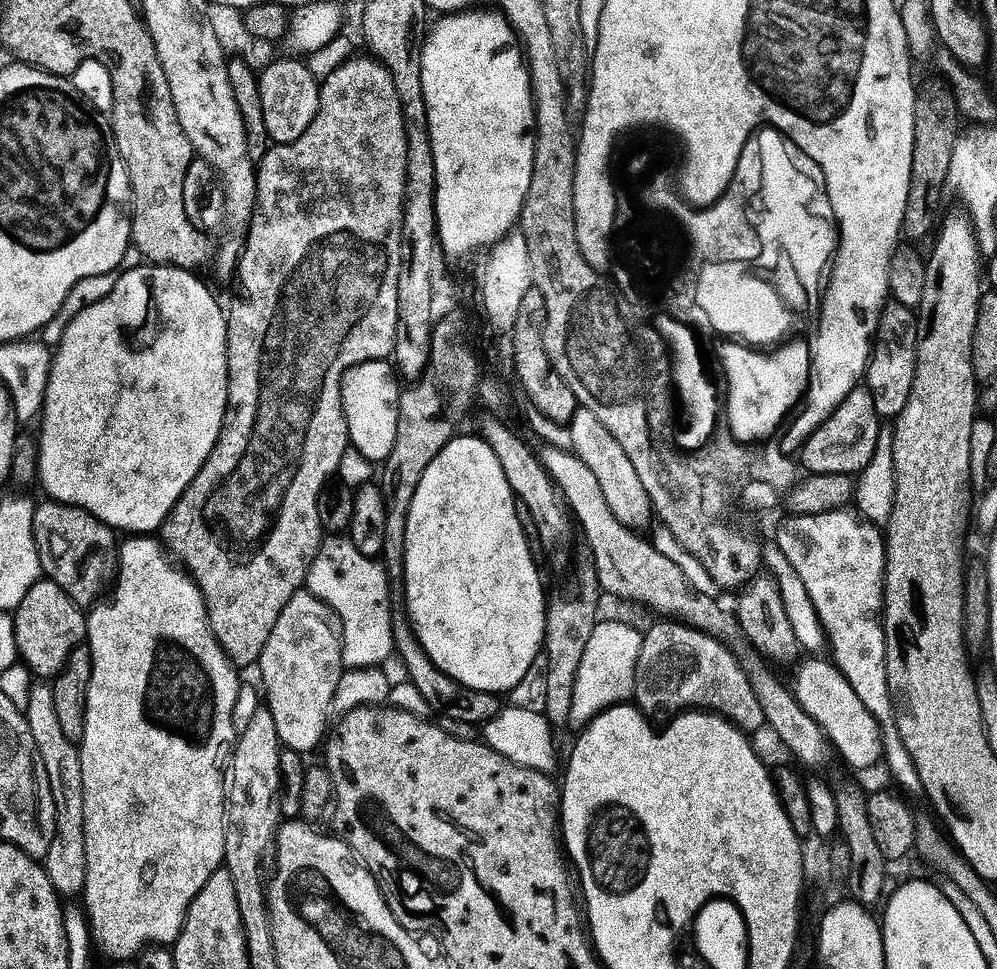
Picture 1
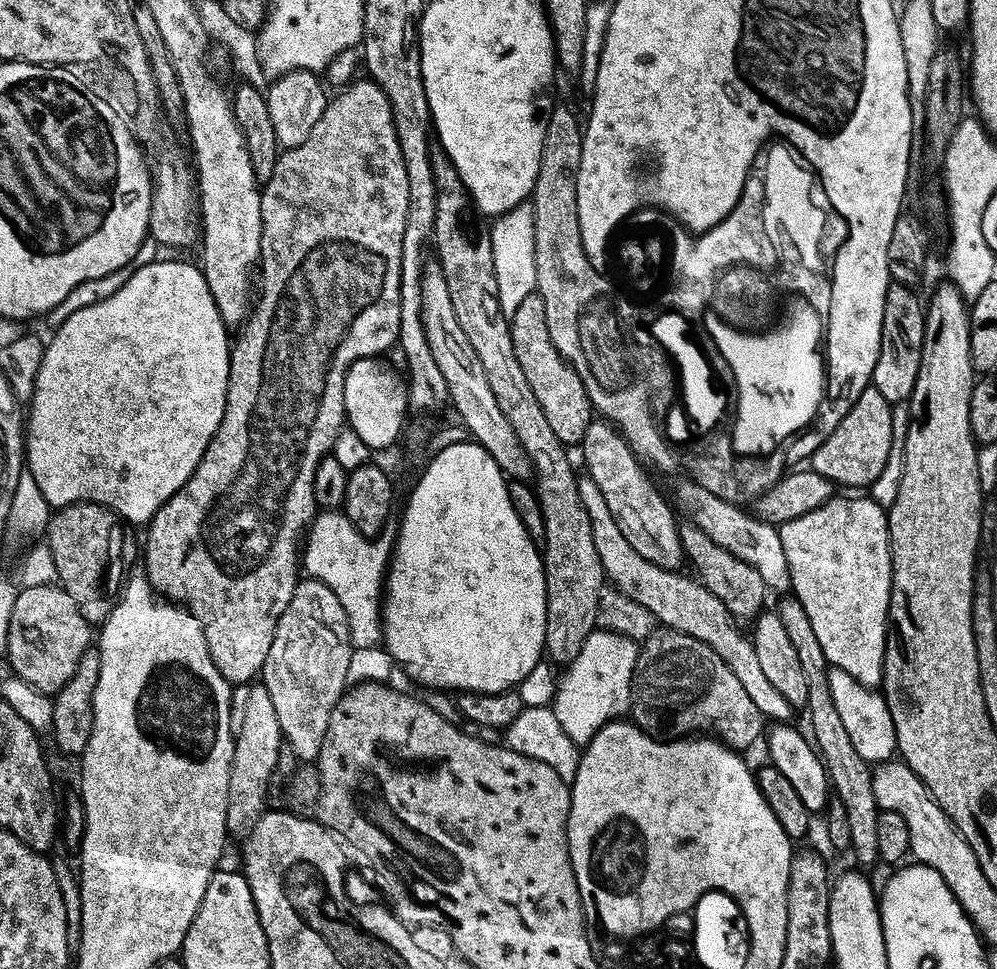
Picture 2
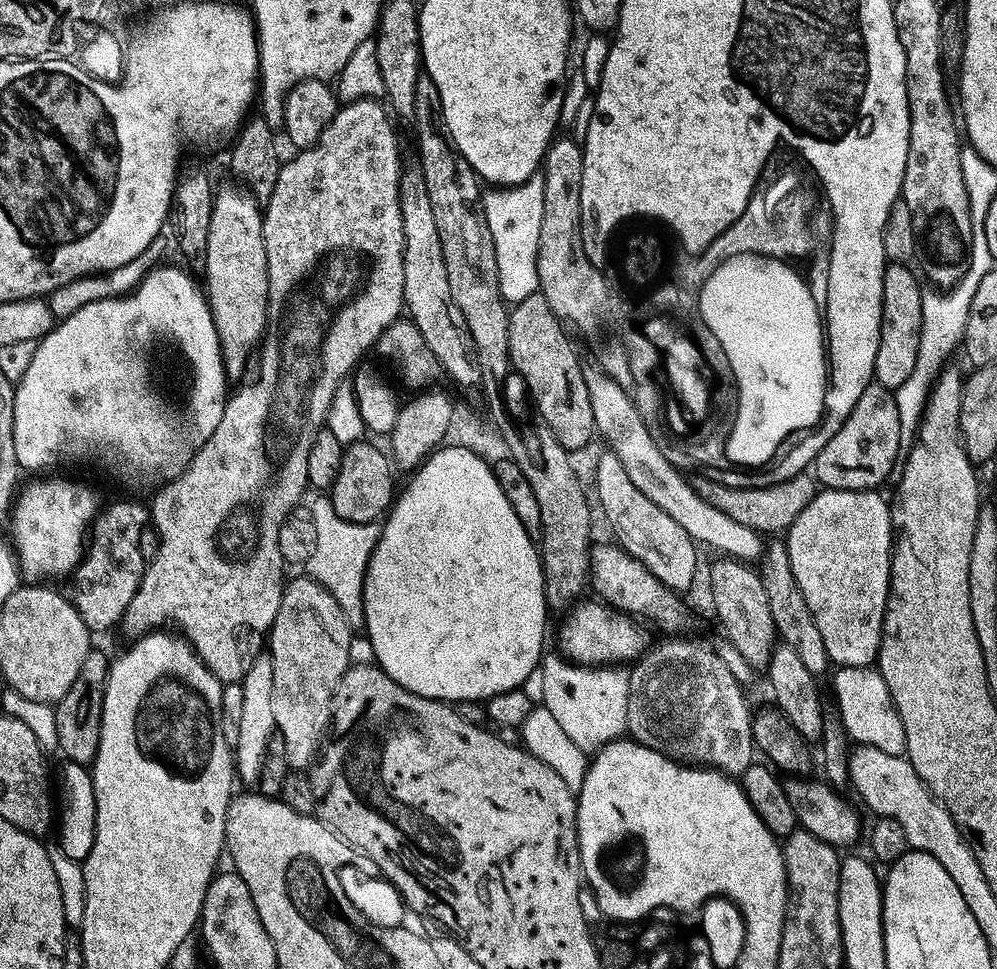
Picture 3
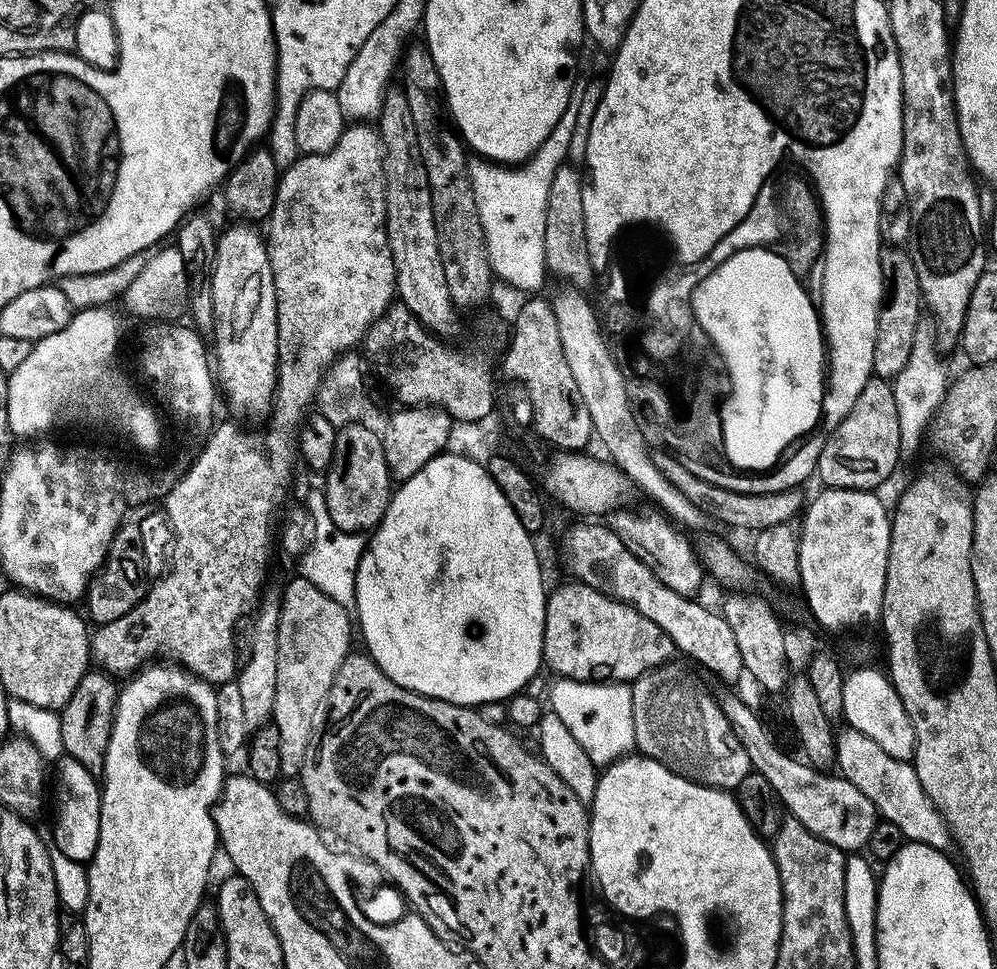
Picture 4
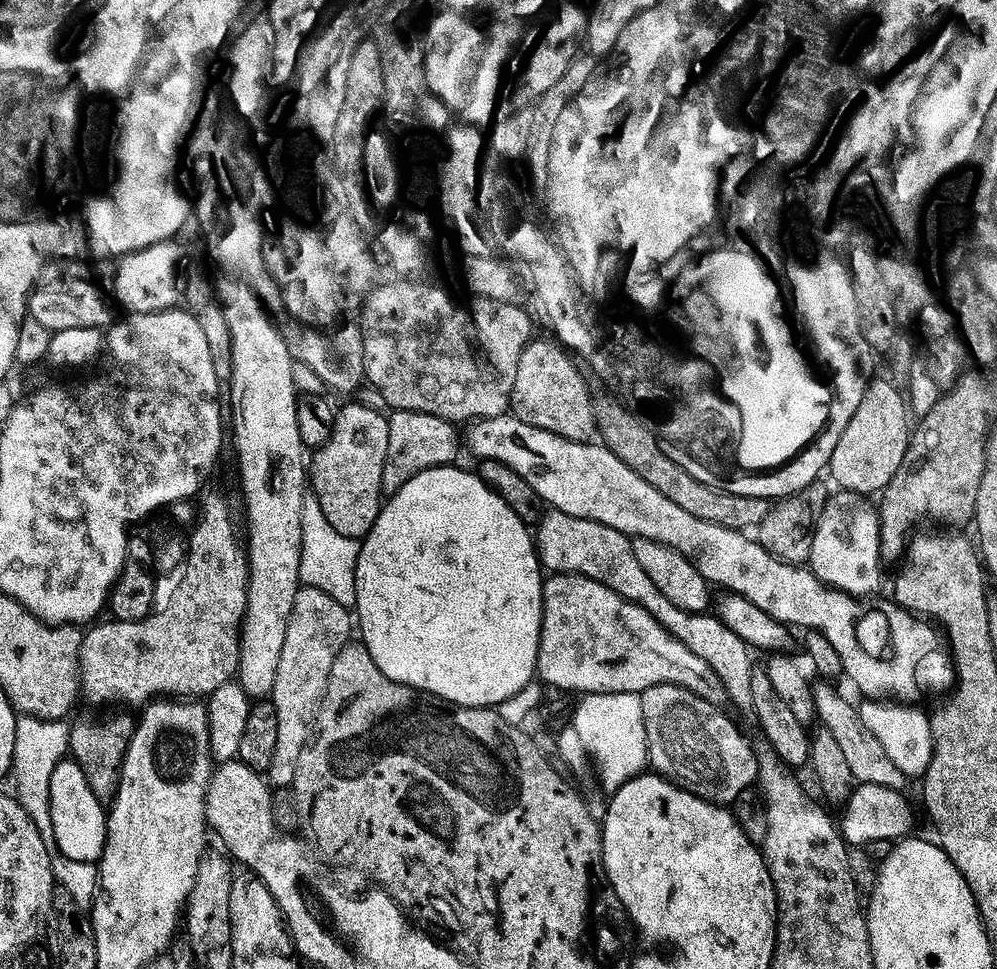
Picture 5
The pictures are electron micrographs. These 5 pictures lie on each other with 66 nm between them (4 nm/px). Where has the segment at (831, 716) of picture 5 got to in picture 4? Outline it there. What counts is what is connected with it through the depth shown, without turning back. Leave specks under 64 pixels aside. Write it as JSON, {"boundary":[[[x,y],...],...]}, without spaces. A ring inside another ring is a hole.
{"boundary":[[[849,727],[837,735],[836,753],[841,777],[864,792],[875,804],[879,815],[887,823],[900,828],[905,841],[928,845],[943,852],[951,849],[949,828],[922,788],[913,763],[890,757],[878,742],[871,741],[860,731]]]}

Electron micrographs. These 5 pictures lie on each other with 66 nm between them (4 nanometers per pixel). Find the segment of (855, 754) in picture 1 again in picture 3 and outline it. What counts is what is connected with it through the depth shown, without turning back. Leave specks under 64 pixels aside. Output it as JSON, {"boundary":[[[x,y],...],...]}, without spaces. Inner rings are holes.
{"boundary":[[[843,668],[836,673],[836,700],[840,703],[838,715],[844,719],[849,741],[868,745],[886,754],[903,757],[908,743],[904,737],[902,718],[890,698],[890,690],[879,671],[869,668]]]}

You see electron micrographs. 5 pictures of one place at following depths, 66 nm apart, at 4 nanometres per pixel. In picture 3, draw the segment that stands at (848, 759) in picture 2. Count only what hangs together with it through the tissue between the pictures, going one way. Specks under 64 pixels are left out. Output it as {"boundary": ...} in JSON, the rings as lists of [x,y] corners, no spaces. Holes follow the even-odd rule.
{"boundary":[[[772,542],[767,545],[758,573],[761,579],[764,580],[767,597],[770,598],[770,609],[777,637],[787,647],[798,650],[798,658],[802,658],[806,670],[810,670],[810,674],[814,674],[817,678],[824,678],[828,668],[830,669],[826,645],[814,620],[814,615],[812,615],[810,607],[807,605],[806,598],[803,597],[802,590],[795,580],[786,543]]]}

